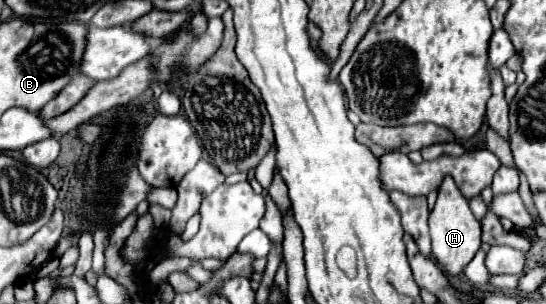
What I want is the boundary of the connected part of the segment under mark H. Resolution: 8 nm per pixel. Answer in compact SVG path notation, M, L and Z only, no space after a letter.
M448 176L440 184L438 200L430 212L428 226L430 226L434 260L444 266L446 274L460 274L480 248L480 222L474 218L468 200L462 196L462 192L458 192L458 186Z

